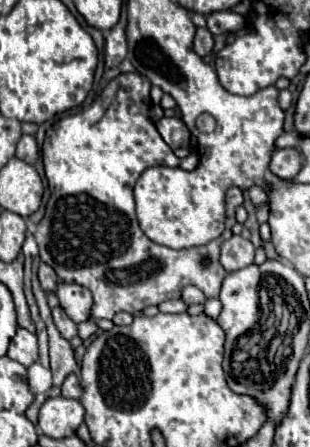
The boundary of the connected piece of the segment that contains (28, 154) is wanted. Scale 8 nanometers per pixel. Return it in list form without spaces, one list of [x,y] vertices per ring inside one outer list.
[[[22,136],[20,138],[16,158],[20,158],[22,162],[28,162],[28,164],[34,164],[38,160],[38,146],[36,146],[34,136]]]

